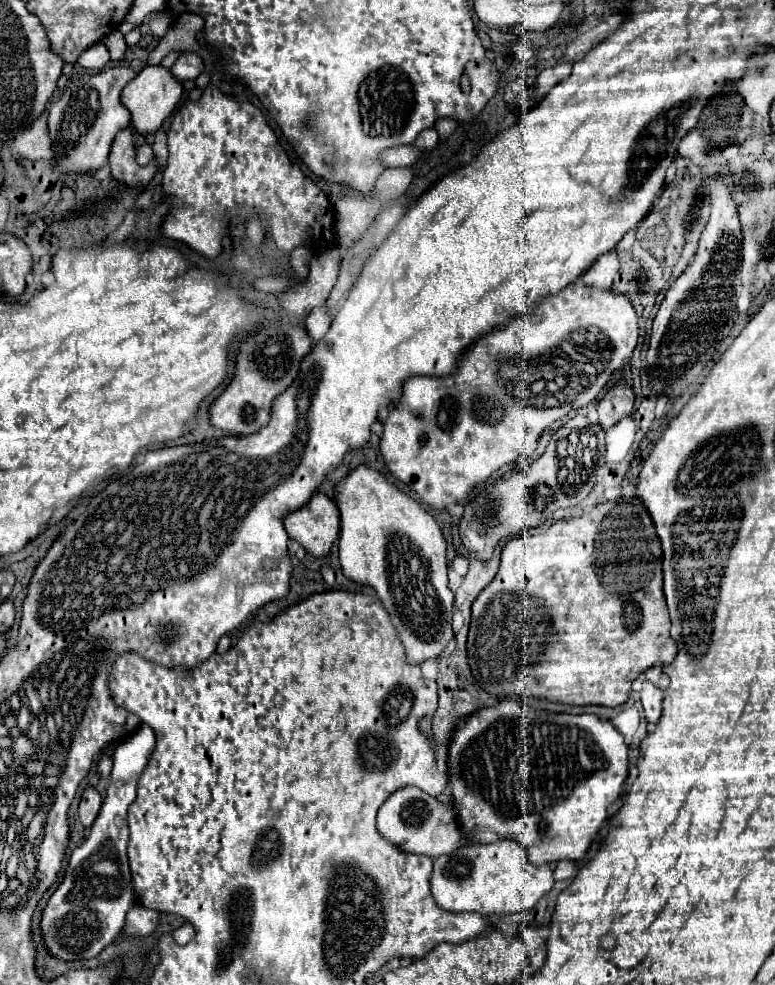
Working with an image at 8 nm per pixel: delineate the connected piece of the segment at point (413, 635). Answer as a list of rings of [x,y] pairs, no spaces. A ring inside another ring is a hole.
[[[359,466],[343,478],[335,488],[335,502],[341,512],[341,538],[339,538],[339,562],[345,578],[363,582],[375,588],[381,604],[391,616],[391,622],[405,646],[407,662],[423,664],[425,660],[439,658],[447,644],[455,638],[451,630],[453,616],[453,592],[447,586],[447,560],[445,560],[445,538],[435,518],[423,510],[413,498],[389,484],[377,470]]]

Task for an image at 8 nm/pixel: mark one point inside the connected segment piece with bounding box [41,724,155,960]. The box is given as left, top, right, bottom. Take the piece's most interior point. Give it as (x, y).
(87, 912)

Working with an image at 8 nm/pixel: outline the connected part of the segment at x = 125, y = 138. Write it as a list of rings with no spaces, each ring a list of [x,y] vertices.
[[[127,126],[115,136],[115,142],[109,154],[109,164],[111,164],[111,174],[117,180],[137,186],[137,184],[147,184],[153,178],[153,174],[157,172],[157,158],[153,156],[153,160],[147,166],[139,166],[135,158],[137,150],[135,150],[133,136],[135,136],[135,130],[131,126]]]

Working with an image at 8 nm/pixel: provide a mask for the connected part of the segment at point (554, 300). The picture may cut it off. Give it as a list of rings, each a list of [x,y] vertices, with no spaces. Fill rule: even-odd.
[[[573,282],[559,294],[543,298],[543,302],[539,302],[537,308],[533,308],[527,316],[515,318],[511,324],[493,330],[491,334],[479,338],[467,350],[471,354],[465,354],[463,358],[469,360],[463,360],[455,374],[481,376],[481,380],[459,378],[457,386],[457,380],[453,378],[449,380],[419,376],[405,382],[401,404],[389,412],[379,444],[389,472],[397,480],[411,486],[421,496],[421,500],[435,510],[445,510],[449,504],[461,502],[479,482],[485,482],[501,466],[513,462],[519,456],[533,454],[547,426],[551,426],[555,420],[569,414],[571,410],[583,408],[593,398],[597,398],[607,382],[631,360],[637,346],[637,336],[637,314],[625,294],[613,290],[603,292],[587,288],[581,282]],[[581,292],[587,292],[585,300]],[[585,342],[597,342],[597,348],[579,348],[585,346]],[[547,350],[551,350],[551,358],[543,360]]]

